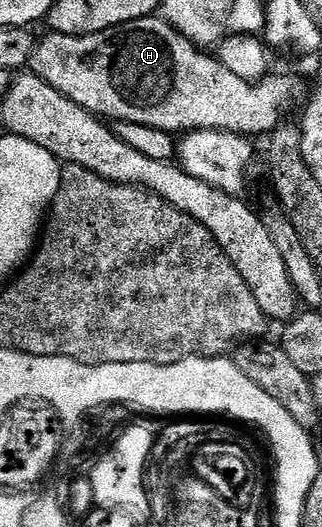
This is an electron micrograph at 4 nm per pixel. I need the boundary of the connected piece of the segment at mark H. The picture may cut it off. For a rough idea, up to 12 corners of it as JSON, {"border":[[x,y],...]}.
{"border":[[165,17],[37,43],[80,108],[269,135],[302,94],[236,76]]}

